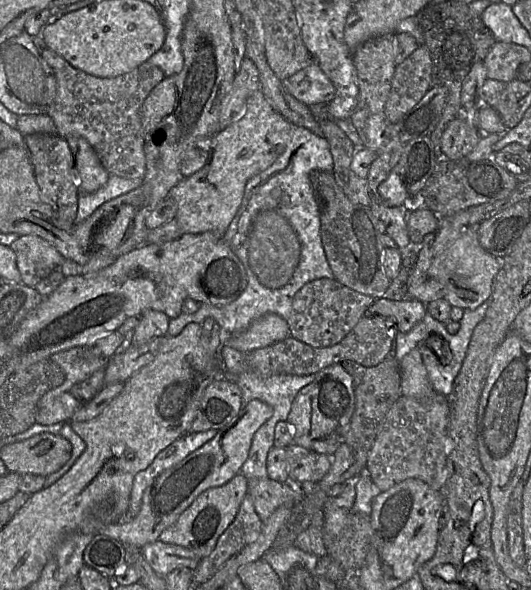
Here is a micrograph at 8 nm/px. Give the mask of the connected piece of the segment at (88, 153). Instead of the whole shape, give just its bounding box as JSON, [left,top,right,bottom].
[65,136,110,194]

